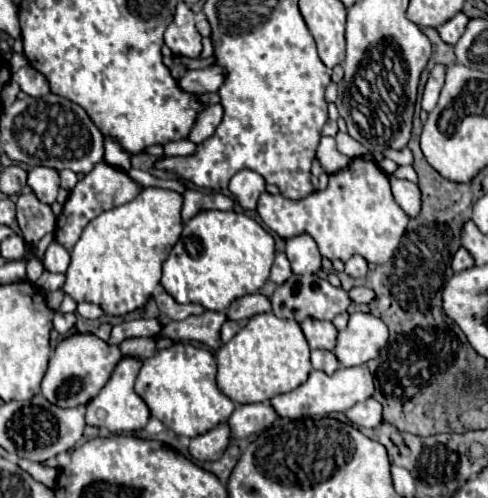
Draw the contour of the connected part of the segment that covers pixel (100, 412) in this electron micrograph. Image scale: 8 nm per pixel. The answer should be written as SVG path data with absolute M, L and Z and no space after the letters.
M125 356L119 360L109 382L103 386L103 390L97 394L97 398L93 398L87 404L85 420L89 426L101 426L101 428L107 428L109 432L117 432L117 434L135 432L135 430L145 428L147 420L151 418L151 412L149 412L149 406L143 402L143 398L135 392L135 380L139 376L141 364L143 364L143 360L133 358L133 356Z

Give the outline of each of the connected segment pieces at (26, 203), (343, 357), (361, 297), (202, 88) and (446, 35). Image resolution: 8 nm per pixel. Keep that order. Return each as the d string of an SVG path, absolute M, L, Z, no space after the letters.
M21 194L17 200L17 222L23 232L25 244L37 252L39 240L55 230L55 218L47 204L39 202L35 194Z
M353 312L349 324L337 336L335 356L341 366L361 366L387 346L389 330L385 322L371 312Z
M365 286L351 288L349 296L351 296L353 302L359 302L359 304L371 304L375 300L375 292L371 288L365 288Z
M211 66L205 70L187 70L183 78L179 78L181 88L193 94L217 92L225 84L225 70L221 66Z
M459 12L459 14L455 14L451 20L447 20L443 26L439 26L437 32L439 32L439 36L441 36L443 42L455 44L455 42L461 38L461 34L465 32L467 22L469 22L469 16L463 14L463 12Z

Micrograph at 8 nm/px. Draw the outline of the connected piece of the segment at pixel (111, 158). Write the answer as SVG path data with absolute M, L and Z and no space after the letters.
M105 136L105 162L123 172L131 170L131 154L113 136Z

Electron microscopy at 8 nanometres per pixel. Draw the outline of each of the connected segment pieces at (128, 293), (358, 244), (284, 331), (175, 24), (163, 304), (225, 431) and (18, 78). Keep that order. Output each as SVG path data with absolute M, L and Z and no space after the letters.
M151 186L151 188L143 188L135 196L135 200L99 214L95 220L91 220L85 226L79 242L75 244L75 248L71 252L71 264L65 272L67 280L65 280L63 290L45 296L47 306L51 310L59 310L63 294L69 294L75 302L87 300L87 302L101 304L103 310L111 316L123 316L127 312L133 312L133 310L145 306L147 298L153 294L155 286L161 280L161 264L165 262L171 248L175 246L175 242L181 236L181 230L183 230L181 206L183 206L183 196L179 192Z
M353 158L347 168L329 174L329 186L325 190L313 190L299 200L263 192L257 202L257 212L261 220L281 238L291 238L301 232L311 234L321 256L329 260L339 258L347 262L353 254L359 254L367 262L375 264L389 262L409 220L393 198L387 174L375 160L365 158Z
M271 312L249 318L247 326L241 328L233 340L223 344L217 358L217 386L225 396L237 404L265 402L277 394L285 394L301 386L309 372L309 344L301 326L295 320L277 318Z
M179 2L173 22L165 30L165 44L171 48L175 56L199 58L203 44L201 34L195 26L195 12L187 2Z
M167 292L157 294L155 302L157 302L161 314L167 316L167 318L171 318L171 320L185 320L187 316L199 315L205 310L201 304L197 303L179 304Z
M223 422L213 430L191 438L189 452L197 460L219 460L221 454L227 450L229 440L231 440L231 430L229 424Z
M23 66L19 72L13 74L13 80L21 86L21 90L27 96L33 96L33 98L41 98L41 96L47 96L51 92L45 76L41 72L33 70L33 66Z

